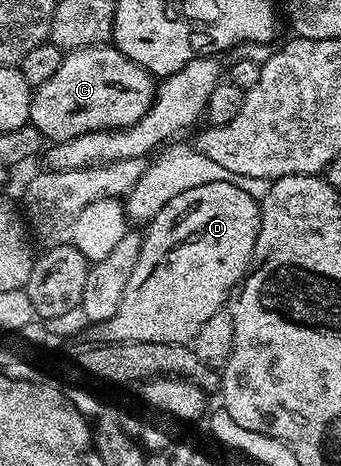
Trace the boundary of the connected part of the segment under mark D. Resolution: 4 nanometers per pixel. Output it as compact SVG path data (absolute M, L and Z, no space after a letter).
M228 180L189 188L189 192L173 196L173 200L169 200L169 204L165 204L165 208L151 219L143 234L137 268L133 268L133 276L129 276L129 284L125 284L121 308L108 322L102 323L104 343L191 344L197 332L201 332L205 320L228 305L233 291L242 283L252 265L261 209L257 198L234 184L239 185Z

